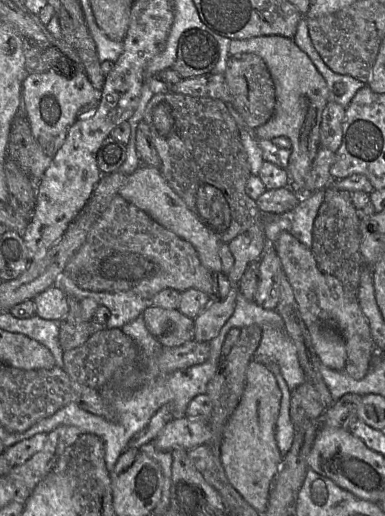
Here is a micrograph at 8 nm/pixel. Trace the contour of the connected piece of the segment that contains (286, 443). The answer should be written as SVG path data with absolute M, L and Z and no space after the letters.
M271 364L266 366L275 376L278 386L282 392L281 405L276 423L276 441L283 456L292 447L294 440L294 426L290 418L291 390L283 378L279 366Z

